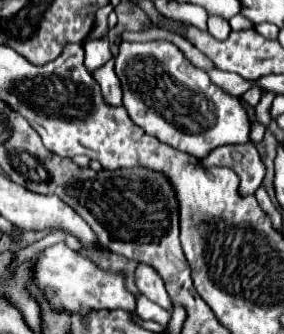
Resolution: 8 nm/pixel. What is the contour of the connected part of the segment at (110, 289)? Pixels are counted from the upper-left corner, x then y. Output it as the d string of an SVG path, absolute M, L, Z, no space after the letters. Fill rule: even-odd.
M63 241L43 249L37 255L35 265L31 267L31 275L33 275L33 283L43 291L53 311L67 311L69 315L79 313L81 317L87 317L91 311L101 311L101 309L135 311L137 307L135 295L125 287L123 273L103 271L89 257L75 253Z

